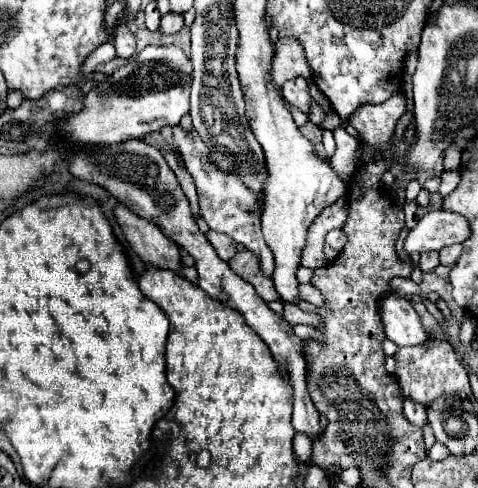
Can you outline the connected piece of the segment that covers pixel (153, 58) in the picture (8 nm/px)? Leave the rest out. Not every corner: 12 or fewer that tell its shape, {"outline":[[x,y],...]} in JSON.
{"outline":[[147,46],[57,124],[119,144],[189,114],[191,60]]}

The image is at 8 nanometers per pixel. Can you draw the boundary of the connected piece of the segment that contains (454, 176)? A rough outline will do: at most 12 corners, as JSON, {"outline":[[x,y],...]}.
{"outline":[[461,172],[441,176],[439,194],[449,196],[461,180]]}

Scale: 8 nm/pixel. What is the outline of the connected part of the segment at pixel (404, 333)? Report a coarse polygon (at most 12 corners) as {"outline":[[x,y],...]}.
{"outline":[[405,300],[379,304],[385,334],[397,346],[421,346],[427,332]]}

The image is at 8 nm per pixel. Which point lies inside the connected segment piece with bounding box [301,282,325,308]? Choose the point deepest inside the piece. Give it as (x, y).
(311, 294)

